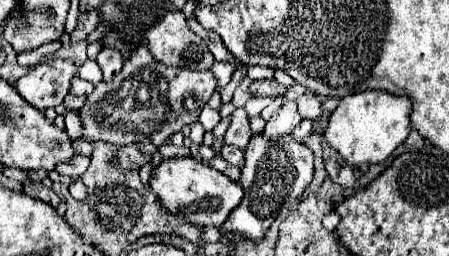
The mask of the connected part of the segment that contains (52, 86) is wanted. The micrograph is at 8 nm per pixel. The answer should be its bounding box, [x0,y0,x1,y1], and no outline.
[16,58,76,110]

